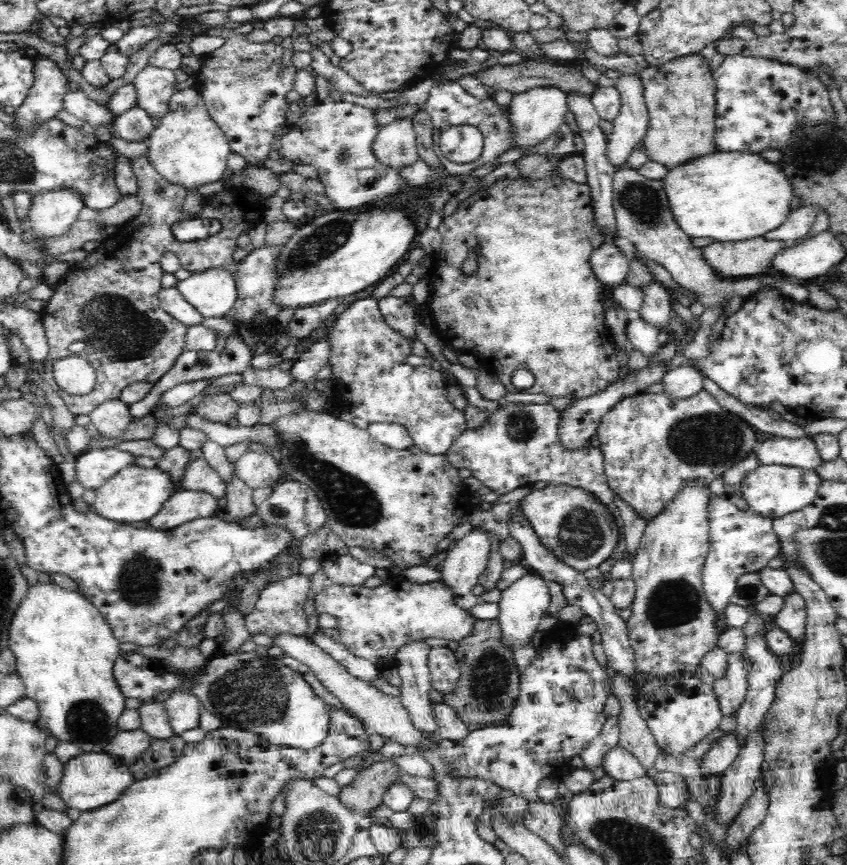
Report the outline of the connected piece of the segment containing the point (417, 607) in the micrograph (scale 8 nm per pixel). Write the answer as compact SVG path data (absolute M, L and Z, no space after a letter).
M408 580L402 582L386 582L376 588L365 588L364 586L339 586L328 584L316 596L314 607L318 614L326 613L334 616L339 623L336 628L340 630L340 635L336 636L354 655L369 660L375 664L384 663L384 666L395 666L395 654L408 641L427 638L444 638L444 640L454 640L458 642L462 638L470 635L473 624L477 619L466 610L457 606L452 593L446 589L446 585L441 580L428 584L413 584Z

